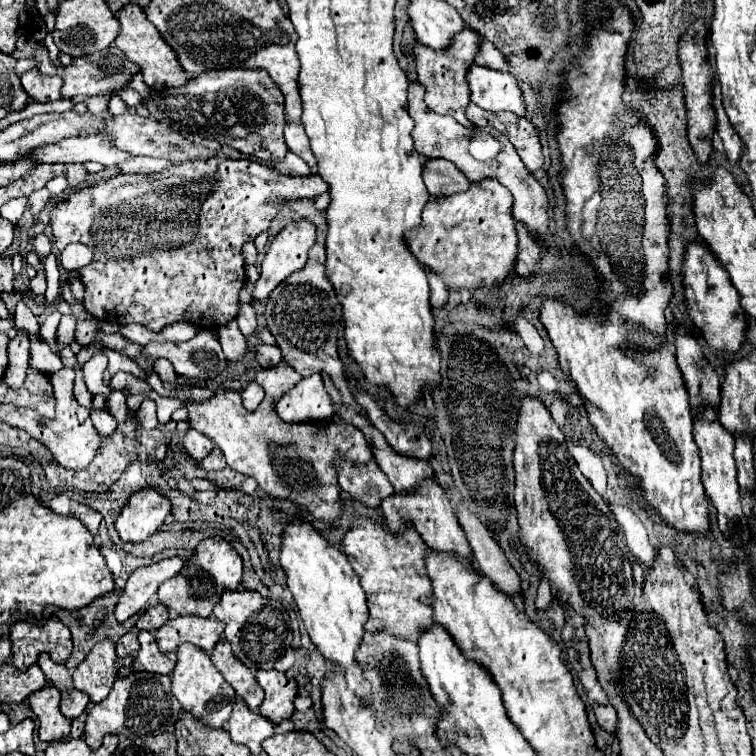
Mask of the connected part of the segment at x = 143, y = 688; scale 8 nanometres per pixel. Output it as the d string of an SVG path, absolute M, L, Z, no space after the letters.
M132 672L126 678L118 678L110 690L110 696L88 710L84 740L92 750L98 750L106 734L116 734L120 738L138 738L174 732L174 724L180 718L180 714L182 706L170 690L170 676Z

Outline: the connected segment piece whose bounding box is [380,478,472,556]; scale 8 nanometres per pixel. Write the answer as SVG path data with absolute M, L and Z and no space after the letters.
M424 480L422 484L418 484L418 492L392 494L390 500L384 500L380 506L384 512L384 524L392 532L402 532L402 528L406 528L406 522L410 522L430 548L440 552L456 552L458 556L472 556L472 550L468 546L464 530L458 524L452 502L436 480Z

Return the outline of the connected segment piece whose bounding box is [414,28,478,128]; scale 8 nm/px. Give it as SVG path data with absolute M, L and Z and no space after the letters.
M468 28L458 32L458 36L454 36L454 44L450 44L450 48L442 52L432 52L430 48L418 42L414 44L416 74L418 74L418 82L426 86L426 104L436 114L448 114L466 128L472 128L470 120L466 118L466 108L470 104L470 90L468 90L466 74L468 74L470 64L474 62L476 52L478 52L478 34Z

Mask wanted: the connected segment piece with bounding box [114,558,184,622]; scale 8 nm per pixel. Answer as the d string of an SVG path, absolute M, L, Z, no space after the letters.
M166 558L152 566L134 570L126 582L120 602L116 604L116 610L114 610L116 620L126 622L130 616L138 614L148 604L148 600L158 592L158 586L164 580L174 578L182 568L184 568L182 558Z

